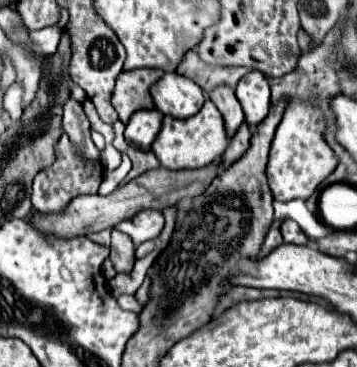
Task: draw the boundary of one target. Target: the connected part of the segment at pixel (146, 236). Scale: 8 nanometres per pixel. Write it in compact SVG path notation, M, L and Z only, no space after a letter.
M147 209L147 211L139 211L135 217L123 221L123 223L115 225L115 229L127 233L133 239L133 243L139 245L143 241L159 237L163 231L163 225L165 225L163 213L157 209Z

